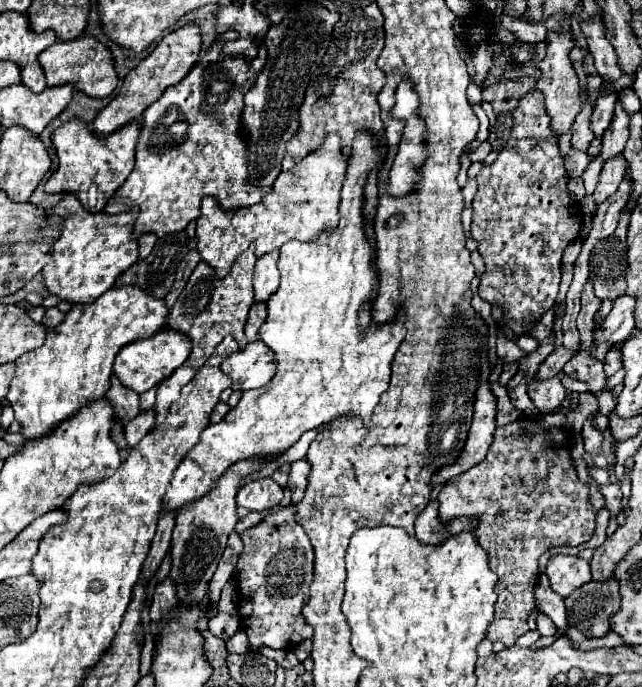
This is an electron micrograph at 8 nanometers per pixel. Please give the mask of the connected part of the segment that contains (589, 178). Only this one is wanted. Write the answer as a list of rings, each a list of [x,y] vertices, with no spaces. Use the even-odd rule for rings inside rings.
[[[592,160],[590,166],[584,170],[582,180],[584,180],[584,186],[586,186],[586,196],[592,196],[592,194],[594,194],[594,188],[596,188],[596,182],[598,182],[598,174],[600,174],[600,168],[602,168],[602,162],[600,162],[600,160]]]

